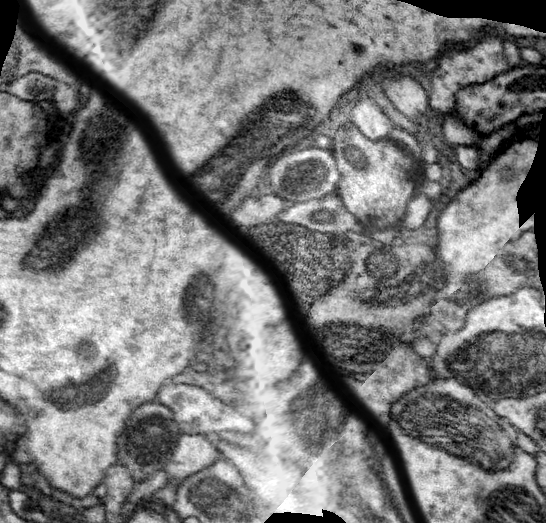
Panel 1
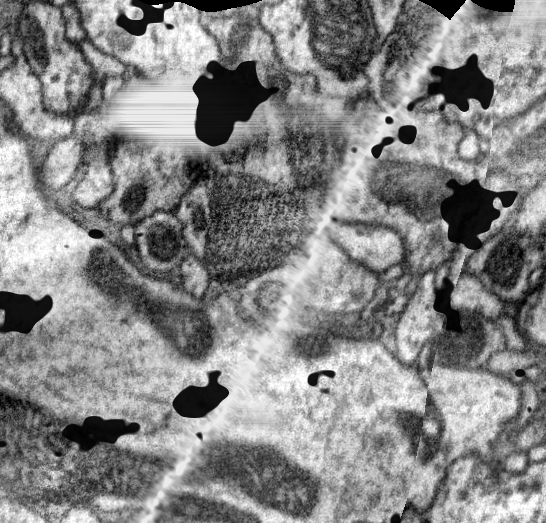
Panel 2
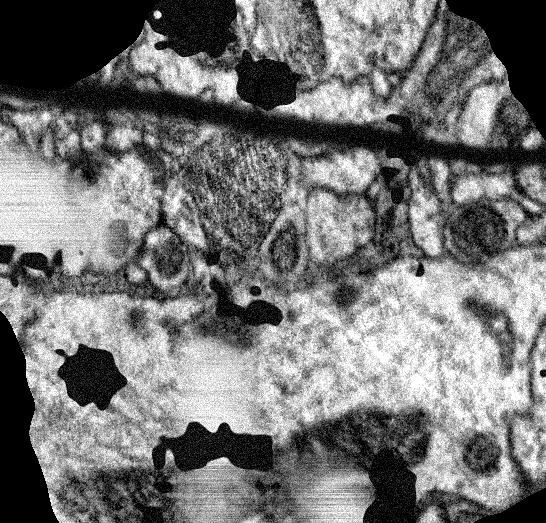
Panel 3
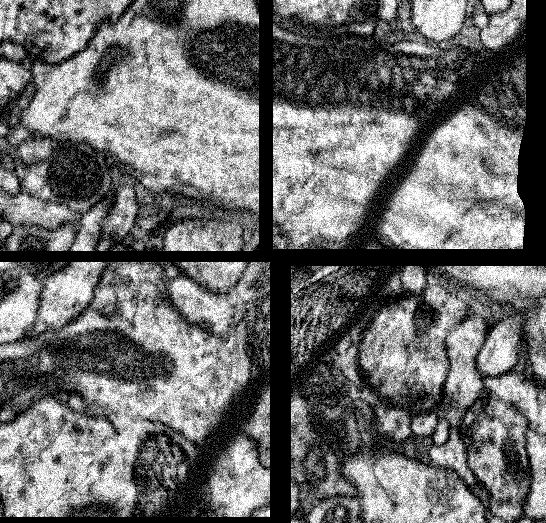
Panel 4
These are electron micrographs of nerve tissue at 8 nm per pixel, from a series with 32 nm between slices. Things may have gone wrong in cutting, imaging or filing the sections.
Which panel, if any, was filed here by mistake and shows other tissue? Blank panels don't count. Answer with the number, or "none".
none

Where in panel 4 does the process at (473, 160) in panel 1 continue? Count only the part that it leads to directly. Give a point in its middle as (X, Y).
(440, 436)

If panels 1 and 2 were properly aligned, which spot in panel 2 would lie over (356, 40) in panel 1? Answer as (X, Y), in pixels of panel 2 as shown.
(20, 216)

